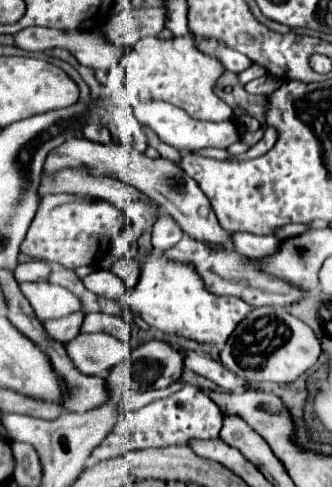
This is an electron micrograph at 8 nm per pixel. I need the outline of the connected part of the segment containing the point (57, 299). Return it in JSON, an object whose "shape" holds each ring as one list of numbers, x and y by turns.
{"shape":[[19,283,19,289,29,299,29,303,33,305,33,311,39,317,39,321,65,317,67,313,73,313,73,311,81,309,79,299,61,285]]}

